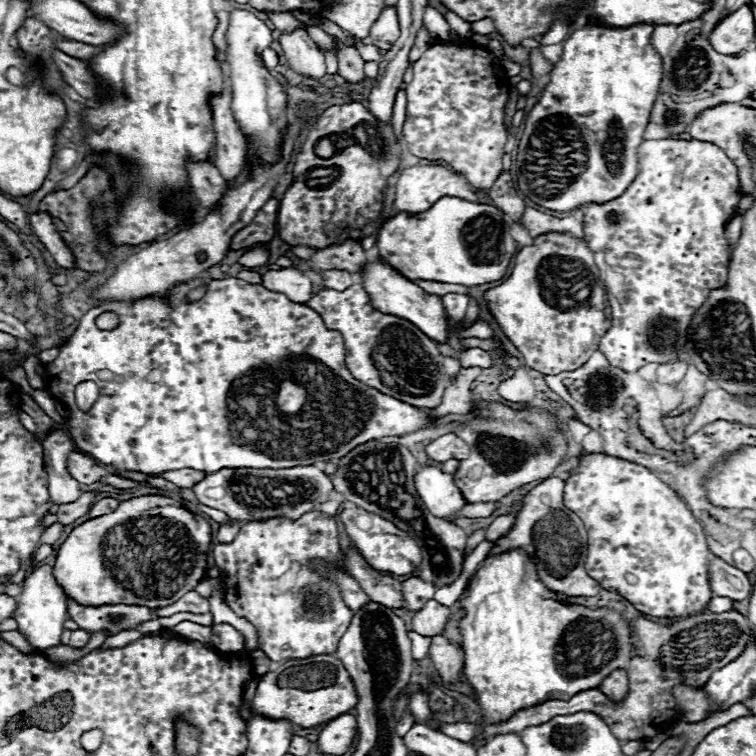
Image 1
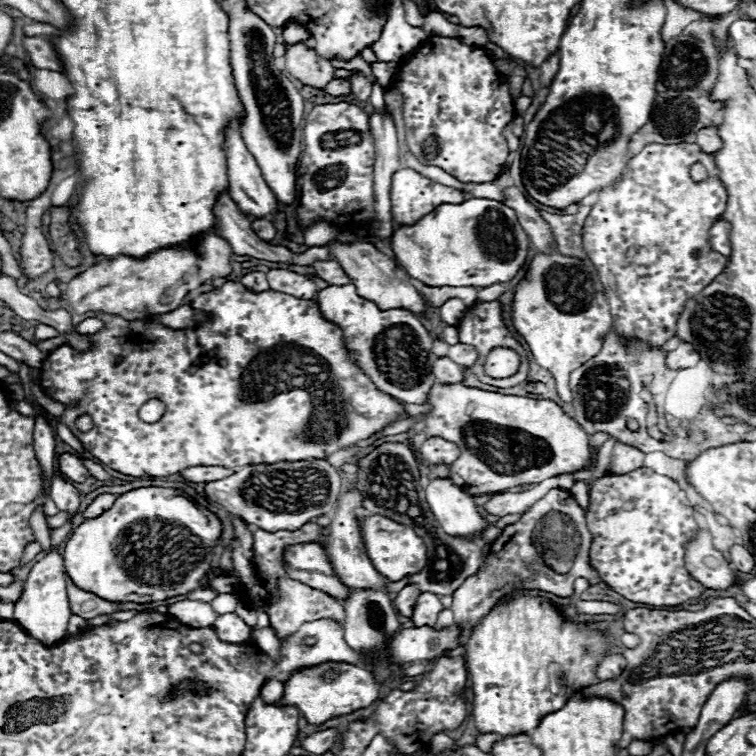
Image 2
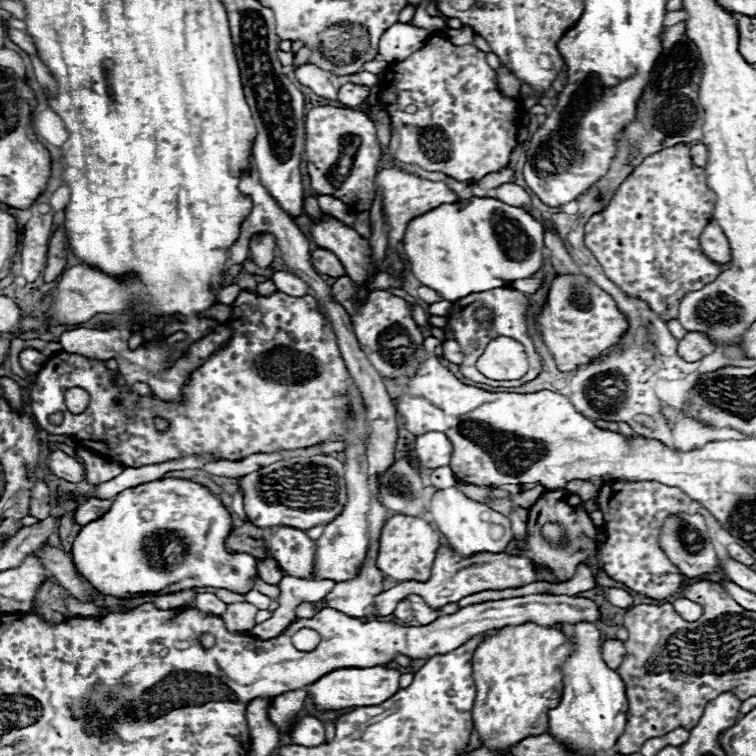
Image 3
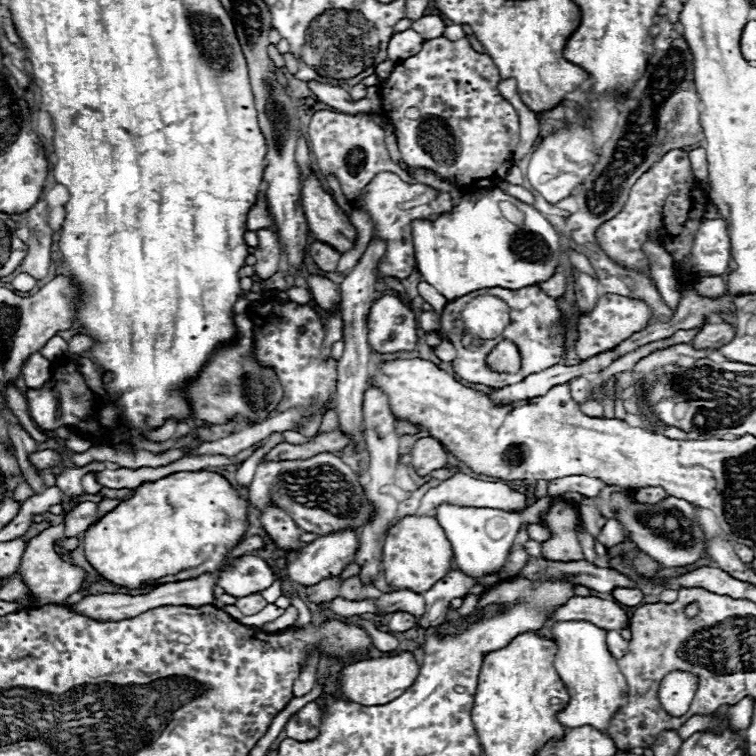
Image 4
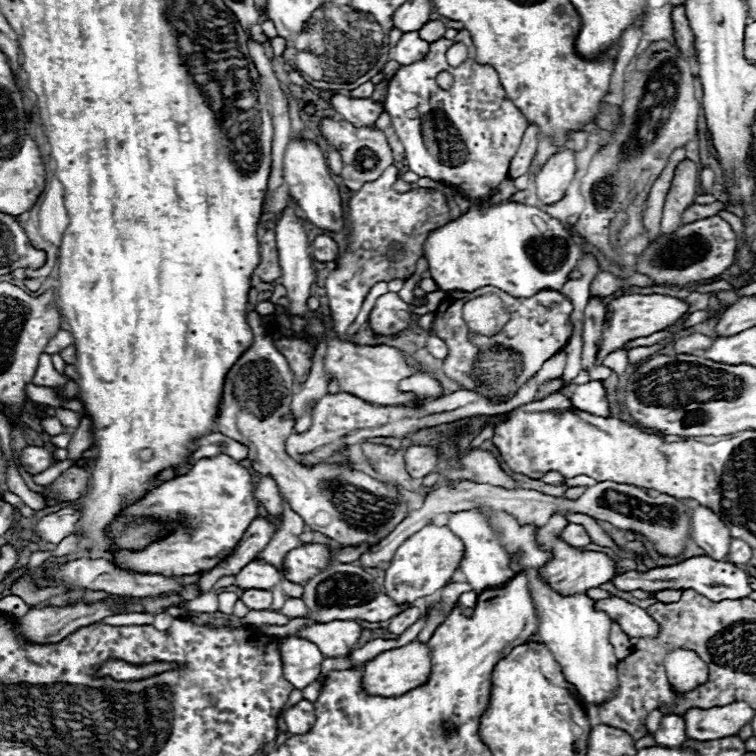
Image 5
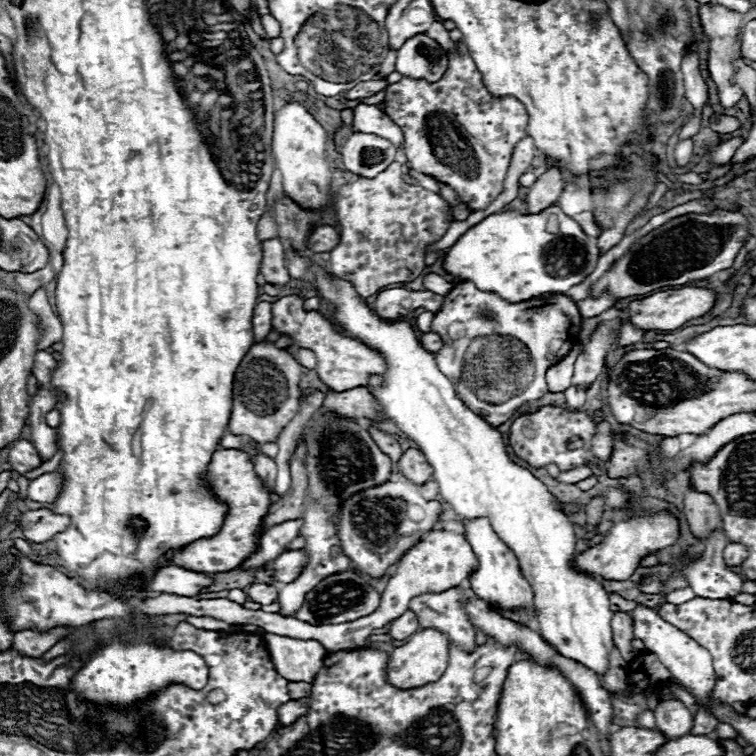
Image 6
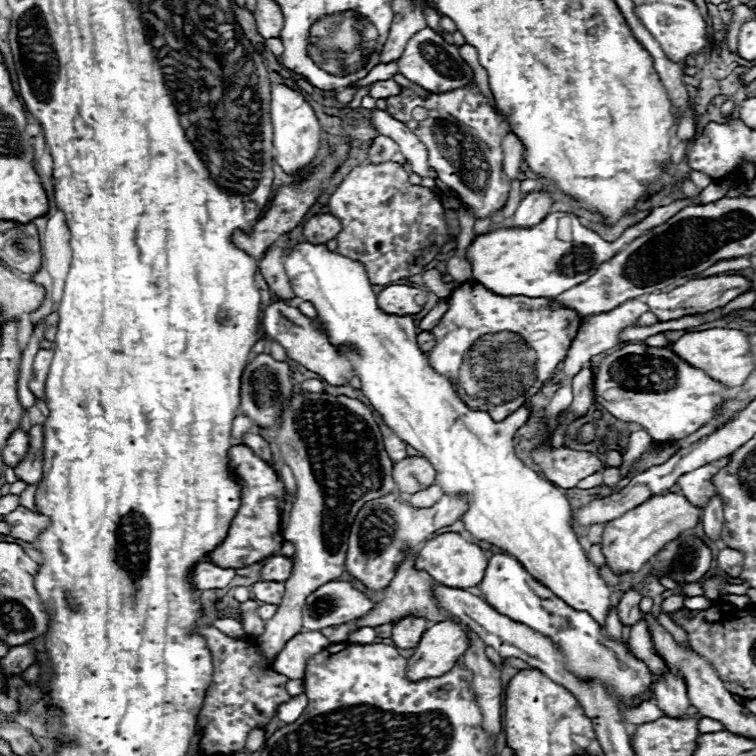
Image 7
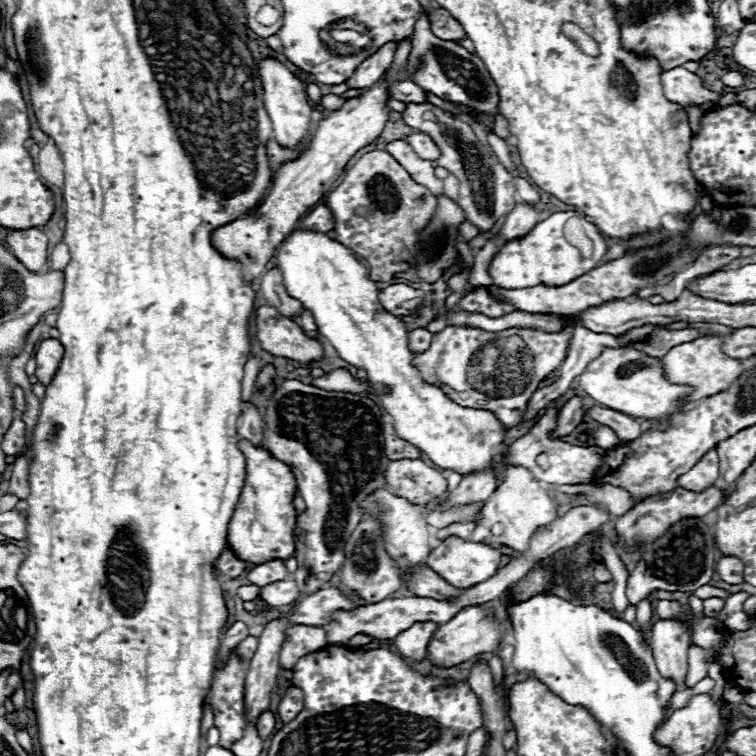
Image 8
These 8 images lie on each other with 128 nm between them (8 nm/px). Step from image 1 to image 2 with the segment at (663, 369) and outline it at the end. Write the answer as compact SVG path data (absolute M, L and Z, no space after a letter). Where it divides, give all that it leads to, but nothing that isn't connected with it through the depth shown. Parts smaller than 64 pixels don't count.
M680 342L676 350L666 354L666 366L670 370L682 370L682 368L692 368L700 362L700 356L694 352L692 344Z

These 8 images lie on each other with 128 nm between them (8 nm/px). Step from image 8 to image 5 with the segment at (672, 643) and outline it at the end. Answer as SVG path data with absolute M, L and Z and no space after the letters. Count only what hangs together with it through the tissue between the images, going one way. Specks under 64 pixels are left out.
M666 714L660 722L658 732L654 734L654 740L658 746L664 748L674 748L680 746L682 742L686 742L686 726L684 726L684 718L676 716L676 714Z

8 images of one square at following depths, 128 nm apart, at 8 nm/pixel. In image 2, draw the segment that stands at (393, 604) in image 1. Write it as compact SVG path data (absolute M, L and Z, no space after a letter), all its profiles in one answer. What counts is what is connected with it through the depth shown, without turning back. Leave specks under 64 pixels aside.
M354 490L346 492L340 502L338 502L338 508L332 516L332 524L328 526L328 544L326 544L326 554L332 562L332 568L334 572L338 574L338 578L346 584L346 586L352 586L352 588L360 588L360 590L382 590L386 592L386 582L384 582L384 576L380 572L374 570L368 554L366 554L366 548L364 548L364 542L362 542L362 534L360 534L360 528L358 528L358 522L356 522L356 516L354 516L354 508L360 508L362 504L362 496Z

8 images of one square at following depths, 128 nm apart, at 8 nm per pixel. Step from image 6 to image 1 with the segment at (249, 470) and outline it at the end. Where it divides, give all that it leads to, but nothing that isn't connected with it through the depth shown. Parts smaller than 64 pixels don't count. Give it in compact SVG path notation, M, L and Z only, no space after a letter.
M164 496L130 498L122 502L112 514L104 514L76 526L58 550L52 574L58 586L62 586L68 600L74 600L82 606L126 604L164 608L180 600L204 578L210 536L212 528L204 518L202 522L198 522L192 512L184 510L182 506L170 504Z

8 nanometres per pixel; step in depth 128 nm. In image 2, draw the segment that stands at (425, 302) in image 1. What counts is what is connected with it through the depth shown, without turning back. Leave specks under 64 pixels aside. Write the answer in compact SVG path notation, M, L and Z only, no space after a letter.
M358 242L358 244L336 244L332 248L332 254L336 258L336 262L346 270L346 274L350 276L352 284L356 286L358 294L370 302L374 302L380 310L394 310L394 308L402 308L408 310L412 314L424 314L426 312L426 302L424 298L414 290L414 286L410 284L408 274L396 266L396 262L388 256L384 256L380 250L376 250L372 244L368 242Z

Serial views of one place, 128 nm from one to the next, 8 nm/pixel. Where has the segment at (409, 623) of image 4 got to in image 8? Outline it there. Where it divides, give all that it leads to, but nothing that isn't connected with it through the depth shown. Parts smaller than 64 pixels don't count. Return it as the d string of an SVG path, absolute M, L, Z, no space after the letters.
M416 622L402 634L394 638L394 646L398 652L410 660L424 660L426 658L426 646L438 628L436 622Z

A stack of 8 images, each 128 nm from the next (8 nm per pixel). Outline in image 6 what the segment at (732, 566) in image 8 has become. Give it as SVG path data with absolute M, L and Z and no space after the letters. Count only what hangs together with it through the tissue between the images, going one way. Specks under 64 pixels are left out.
M728 542L724 548L724 562L728 566L740 566L748 558L748 550L740 542Z

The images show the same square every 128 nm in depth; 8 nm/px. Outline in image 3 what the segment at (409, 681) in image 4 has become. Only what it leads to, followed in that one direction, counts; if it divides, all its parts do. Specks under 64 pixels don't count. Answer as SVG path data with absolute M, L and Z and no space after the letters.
M372 666L372 668L338 668L322 678L318 678L314 684L308 684L304 690L314 702L316 710L344 710L344 708L358 708L358 706L376 706L386 702L390 696L398 692L398 670L390 670L386 666Z

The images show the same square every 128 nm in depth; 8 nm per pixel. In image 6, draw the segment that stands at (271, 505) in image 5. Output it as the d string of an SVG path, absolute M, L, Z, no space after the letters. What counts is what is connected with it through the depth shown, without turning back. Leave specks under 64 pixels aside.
M258 454L256 460L254 460L254 468L256 468L256 474L260 476L260 480L264 482L264 486L270 488L270 492L274 492L274 482L276 482L276 464L274 464L274 460L264 456L264 454Z

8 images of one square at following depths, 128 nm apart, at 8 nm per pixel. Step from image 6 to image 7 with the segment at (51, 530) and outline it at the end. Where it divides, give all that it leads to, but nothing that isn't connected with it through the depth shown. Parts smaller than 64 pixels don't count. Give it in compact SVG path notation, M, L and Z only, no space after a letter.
M18 506L14 512L6 514L6 522L12 528L12 536L24 542L36 542L38 536L50 526L50 518L38 512L32 512L24 506Z

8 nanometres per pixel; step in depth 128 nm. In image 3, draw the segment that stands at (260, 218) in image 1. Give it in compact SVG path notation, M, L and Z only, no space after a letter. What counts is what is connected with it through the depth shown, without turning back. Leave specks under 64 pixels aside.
M264 232L264 234L254 234L252 236L250 252L252 252L252 258L256 260L258 266L266 268L274 258L274 250L276 250L276 240L274 240L272 234Z

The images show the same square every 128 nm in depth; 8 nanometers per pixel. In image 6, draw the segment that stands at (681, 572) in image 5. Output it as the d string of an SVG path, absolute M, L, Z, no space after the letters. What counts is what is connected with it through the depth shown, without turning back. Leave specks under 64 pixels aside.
M722 530L714 532L706 540L706 550L702 552L702 556L692 558L680 570L680 574L686 578L696 596L710 600L724 600L742 594L744 580L738 572L726 566L722 558L724 546L726 540L722 536Z

